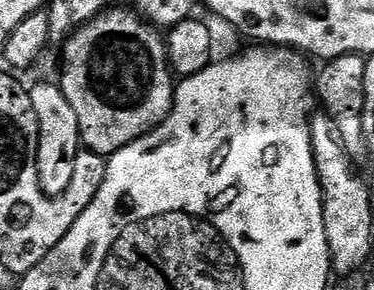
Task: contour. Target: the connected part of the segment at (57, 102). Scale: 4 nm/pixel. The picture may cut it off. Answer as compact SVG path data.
M39 82L29 90L34 105L36 120L39 121L40 146L37 149L40 188L49 198L57 198L71 184L74 160L81 151L81 129L79 120L68 103L66 96L56 83Z

